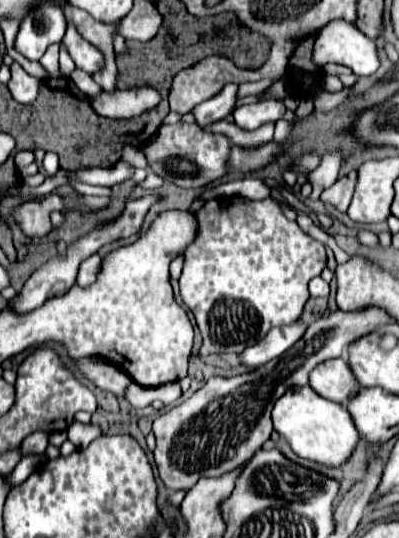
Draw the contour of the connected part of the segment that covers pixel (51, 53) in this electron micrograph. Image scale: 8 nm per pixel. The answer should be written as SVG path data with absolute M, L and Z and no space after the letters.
M53 44L53 46L43 54L43 58L39 60L39 64L45 68L45 72L47 72L51 78L59 78L59 76L61 76L61 70L59 70L59 44Z

